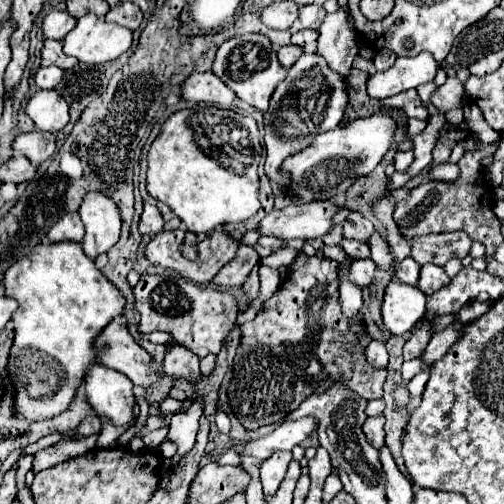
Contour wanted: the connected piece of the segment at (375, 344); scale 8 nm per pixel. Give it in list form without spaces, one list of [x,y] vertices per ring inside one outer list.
[[[373,339],[373,341],[367,345],[365,357],[367,357],[369,365],[373,365],[373,367],[385,367],[385,365],[389,363],[389,353],[387,353],[383,341],[379,341],[379,339]]]

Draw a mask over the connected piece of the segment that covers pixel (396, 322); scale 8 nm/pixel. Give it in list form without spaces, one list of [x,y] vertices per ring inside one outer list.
[[[391,281],[385,289],[383,323],[393,335],[409,333],[427,311],[425,293],[421,289]]]

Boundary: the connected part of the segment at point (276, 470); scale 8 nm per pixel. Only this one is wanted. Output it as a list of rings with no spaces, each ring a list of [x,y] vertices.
[[[279,451],[279,453],[273,453],[269,459],[265,459],[261,463],[261,483],[263,483],[265,495],[271,497],[271,493],[277,493],[291,459],[293,457],[291,457],[289,451]]]

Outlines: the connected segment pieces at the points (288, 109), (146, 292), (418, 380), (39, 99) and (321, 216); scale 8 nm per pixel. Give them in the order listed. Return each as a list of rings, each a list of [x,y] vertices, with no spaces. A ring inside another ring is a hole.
[[[303,53],[299,61],[289,69],[287,77],[275,89],[269,109],[265,113],[265,173],[275,181],[275,197],[295,201],[289,193],[291,173],[283,171],[281,165],[287,157],[303,151],[315,133],[323,133],[329,127],[335,127],[343,119],[343,109],[347,105],[347,87],[339,73],[333,73],[323,57],[317,53]]]
[[[179,273],[171,275],[141,275],[141,281],[133,289],[135,309],[141,313],[139,331],[167,331],[175,337],[175,341],[183,341],[187,349],[195,351],[199,357],[209,353],[219,353],[227,335],[235,327],[237,317],[237,299],[227,291],[217,291],[211,287],[197,287],[195,283],[179,277]]]
[[[419,373],[419,375],[415,375],[415,377],[409,381],[407,389],[409,389],[409,393],[411,393],[411,403],[409,403],[411,409],[419,405],[421,395],[423,395],[423,389],[425,389],[427,385],[427,379],[429,379],[429,373]]]
[[[37,91],[25,111],[39,131],[57,133],[69,123],[69,105],[57,91]]]
[[[331,201],[295,203],[285,209],[273,209],[259,223],[263,235],[275,235],[283,241],[289,239],[315,239],[329,231],[333,217],[341,211],[341,205]]]

